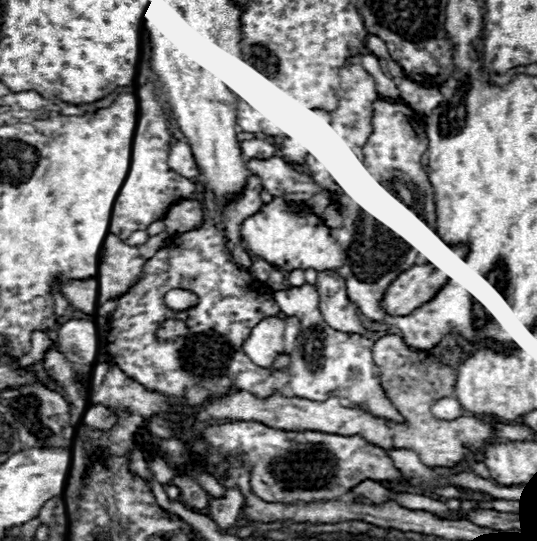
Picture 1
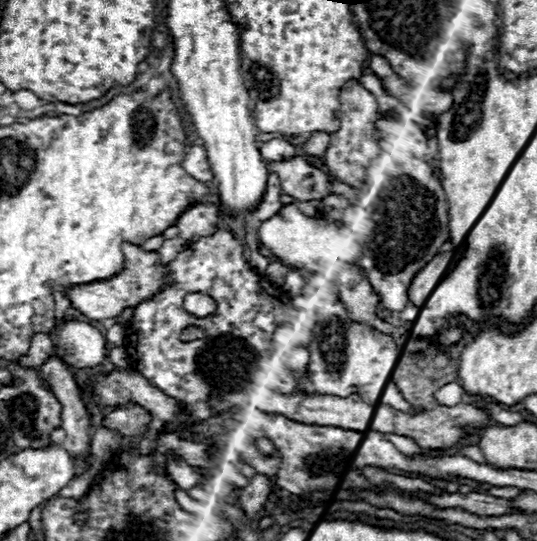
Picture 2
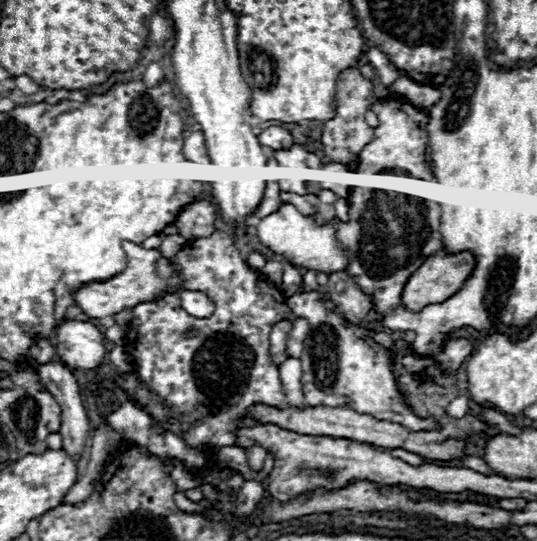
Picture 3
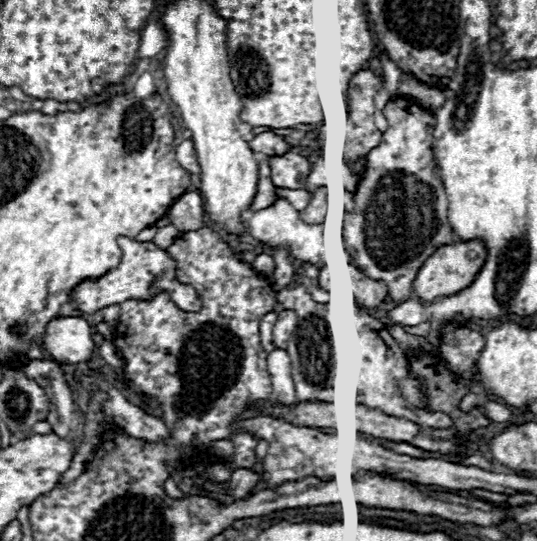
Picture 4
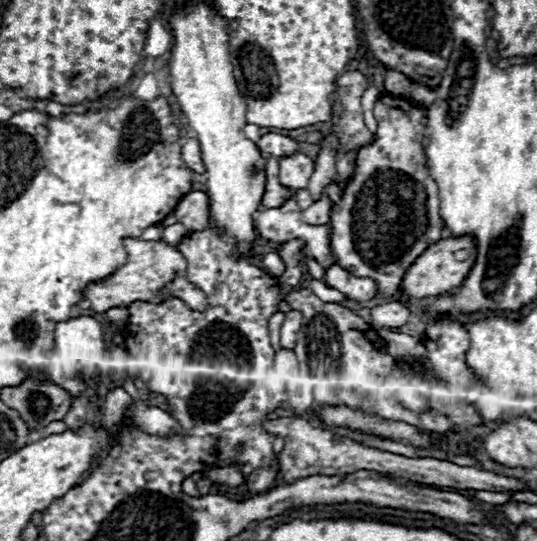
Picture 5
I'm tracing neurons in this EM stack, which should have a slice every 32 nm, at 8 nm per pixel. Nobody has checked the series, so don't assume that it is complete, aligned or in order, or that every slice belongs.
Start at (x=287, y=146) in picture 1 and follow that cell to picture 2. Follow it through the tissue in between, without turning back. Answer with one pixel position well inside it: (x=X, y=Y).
(x=319, y=142)

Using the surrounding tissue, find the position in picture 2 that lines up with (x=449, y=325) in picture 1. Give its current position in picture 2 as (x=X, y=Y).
(x=454, y=311)

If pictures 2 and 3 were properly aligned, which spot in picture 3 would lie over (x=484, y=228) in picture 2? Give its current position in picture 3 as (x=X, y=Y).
(x=490, y=246)

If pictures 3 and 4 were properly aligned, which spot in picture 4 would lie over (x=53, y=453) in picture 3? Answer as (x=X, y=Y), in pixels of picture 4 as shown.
(x=42, y=439)

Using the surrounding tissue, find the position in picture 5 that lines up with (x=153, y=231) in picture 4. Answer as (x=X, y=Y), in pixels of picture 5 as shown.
(x=158, y=231)

